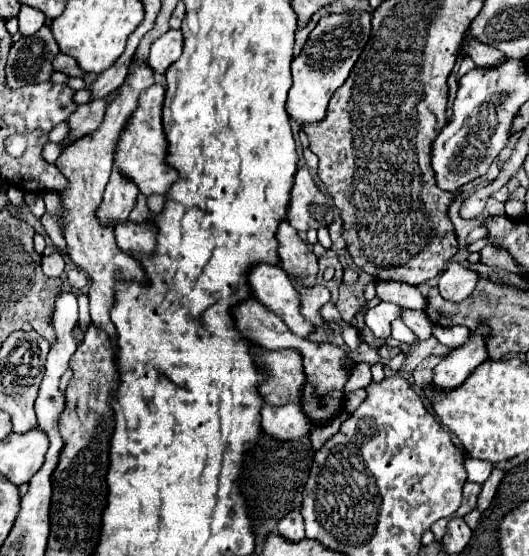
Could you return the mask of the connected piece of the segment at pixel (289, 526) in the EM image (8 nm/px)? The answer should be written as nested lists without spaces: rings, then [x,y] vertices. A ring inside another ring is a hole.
[[[293,510],[287,516],[281,518],[277,532],[281,536],[285,536],[287,540],[303,540],[305,538],[305,530],[303,530],[303,520],[301,520],[301,512]]]

